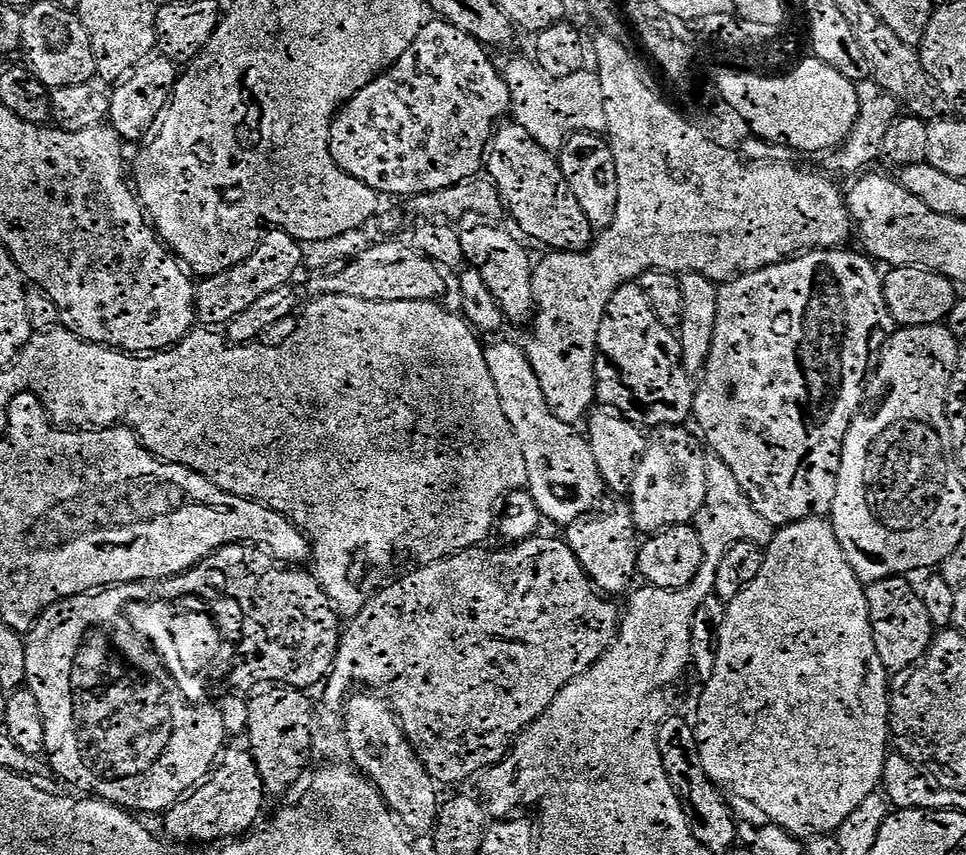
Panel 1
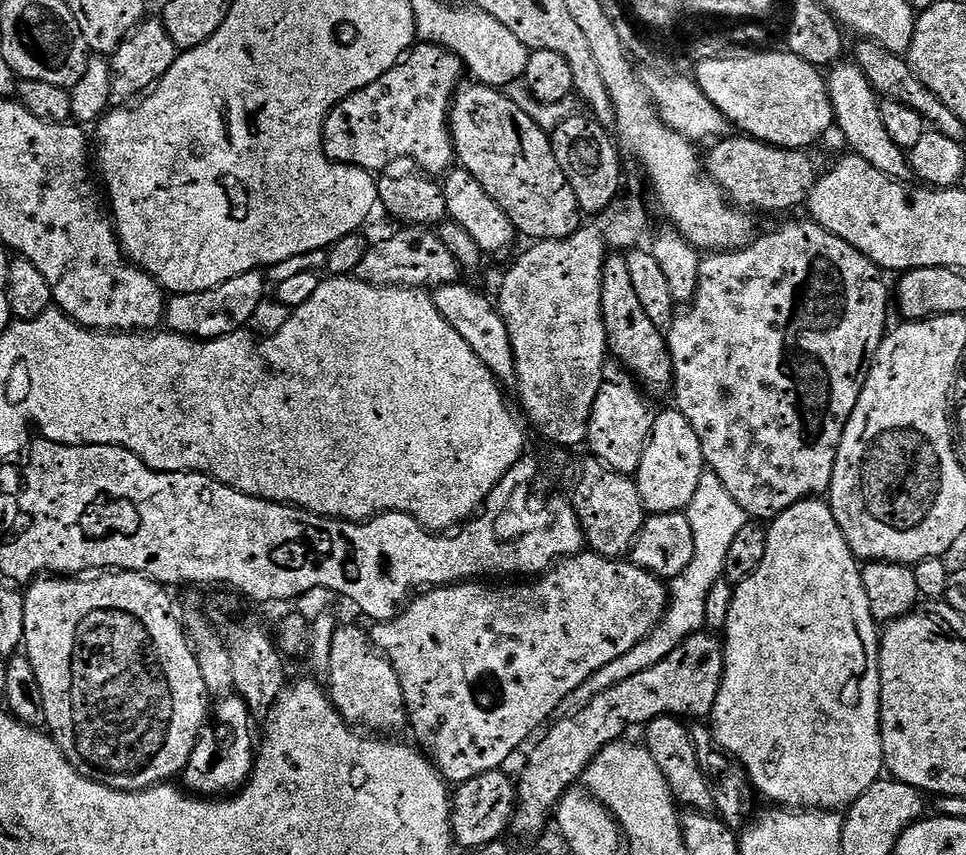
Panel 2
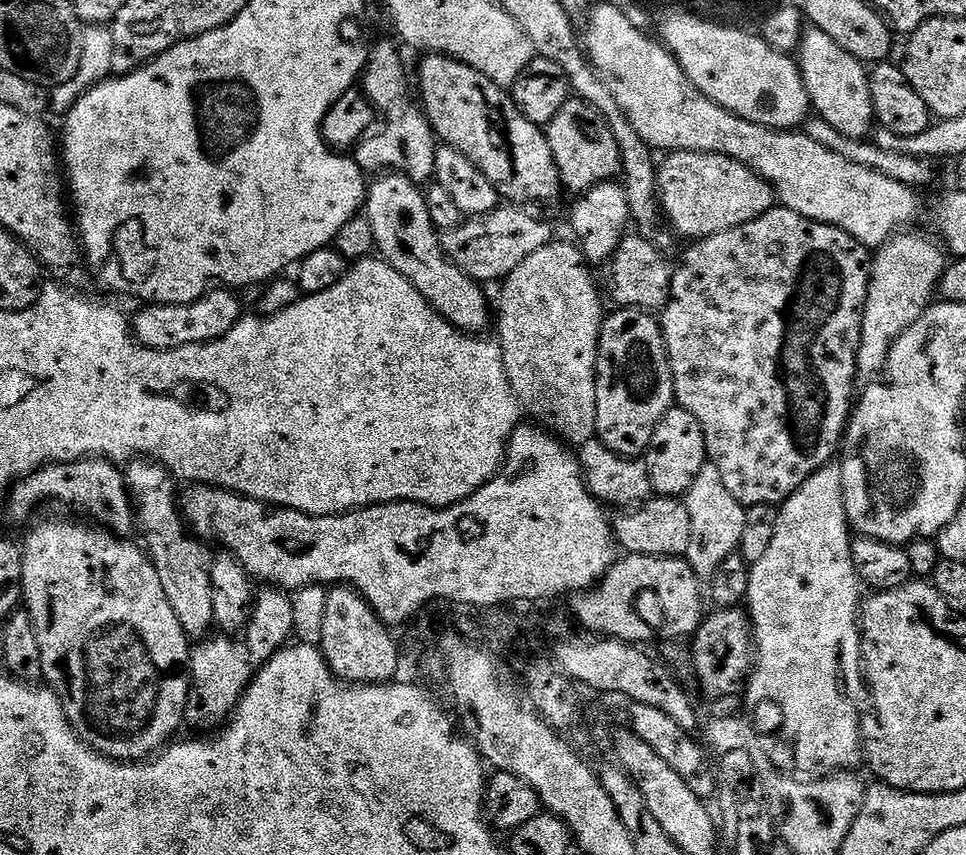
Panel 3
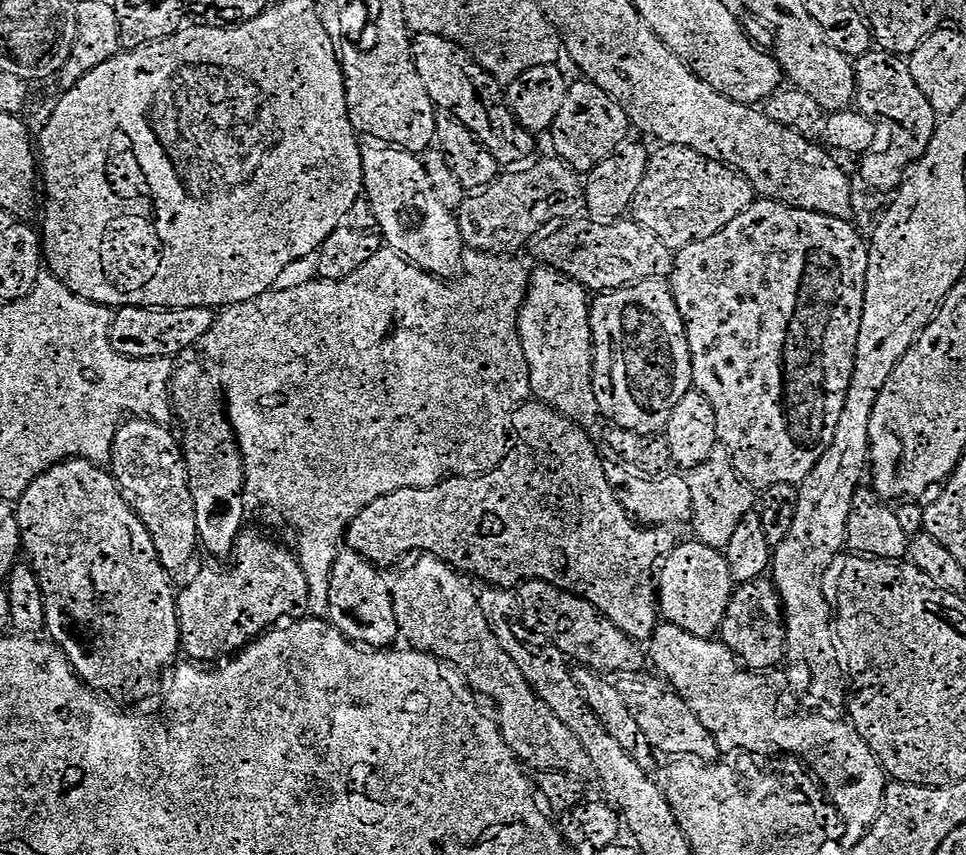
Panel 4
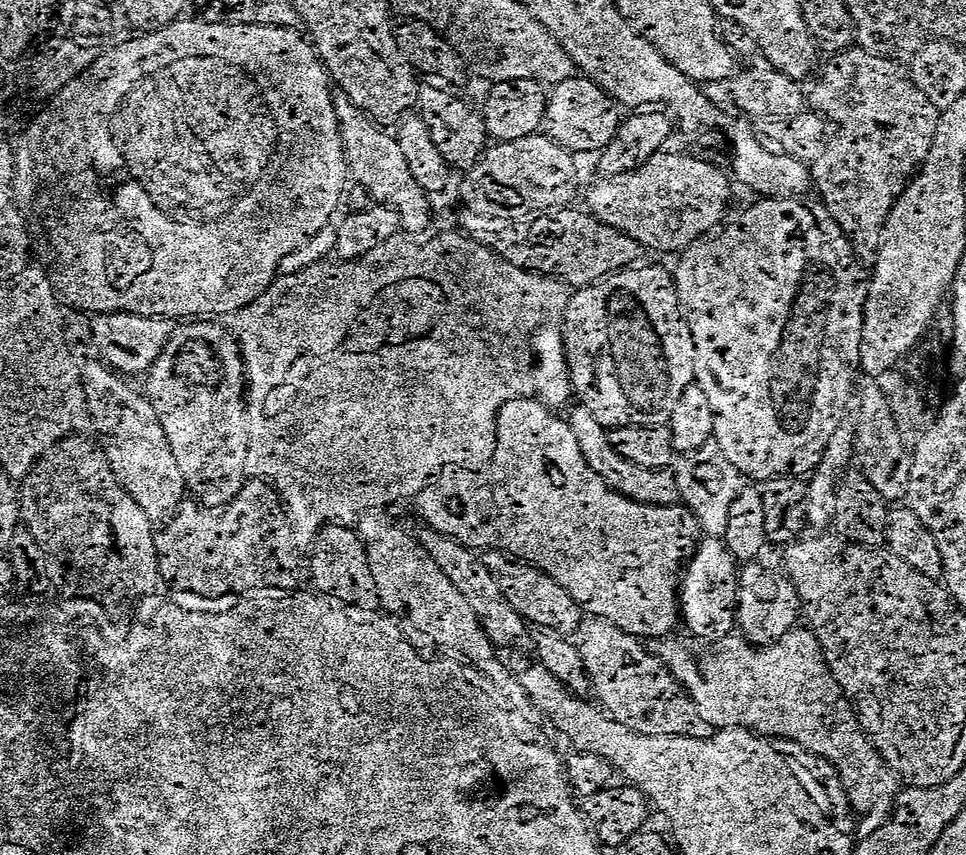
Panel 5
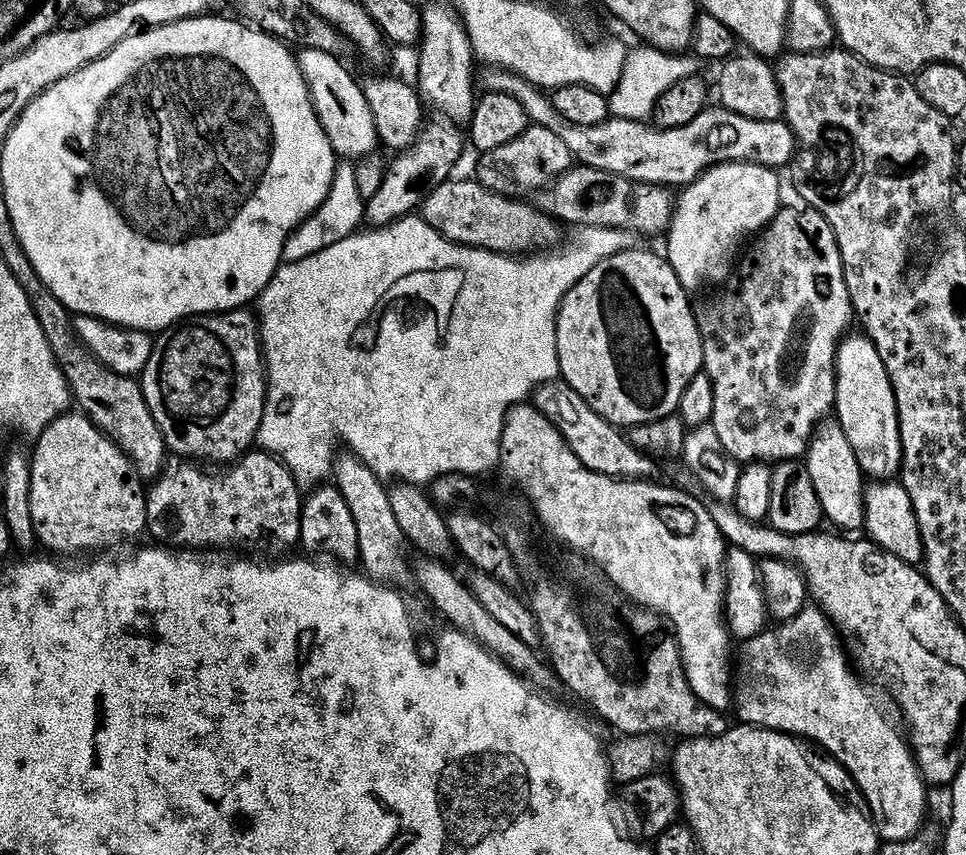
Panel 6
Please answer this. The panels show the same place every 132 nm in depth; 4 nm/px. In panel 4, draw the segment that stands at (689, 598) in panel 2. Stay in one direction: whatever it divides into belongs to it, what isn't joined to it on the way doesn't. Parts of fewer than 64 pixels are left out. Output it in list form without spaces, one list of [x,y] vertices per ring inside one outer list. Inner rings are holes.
[[[717,446],[707,462],[691,473],[688,485],[692,499],[690,528],[696,531],[695,539],[710,548],[727,549],[730,538],[734,538],[734,530],[738,530],[745,516],[753,511],[749,489],[732,469],[728,451]]]

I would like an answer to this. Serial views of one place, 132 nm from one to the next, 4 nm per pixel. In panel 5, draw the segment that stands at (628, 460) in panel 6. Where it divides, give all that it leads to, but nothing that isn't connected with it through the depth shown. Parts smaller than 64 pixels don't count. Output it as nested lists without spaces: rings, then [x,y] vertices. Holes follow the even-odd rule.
[[[583,406],[573,407],[571,412],[570,423],[590,470],[597,472],[614,491],[625,496],[627,500],[639,504],[653,504],[655,508],[666,508],[680,500],[682,484],[680,480],[676,481],[675,471],[667,468],[647,468],[634,462],[626,462],[626,458],[622,458],[622,454],[618,454],[614,446],[610,446],[609,429],[603,428],[598,418],[594,418],[594,414],[590,414]]]

